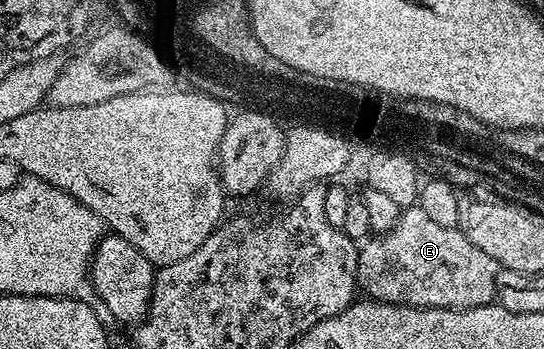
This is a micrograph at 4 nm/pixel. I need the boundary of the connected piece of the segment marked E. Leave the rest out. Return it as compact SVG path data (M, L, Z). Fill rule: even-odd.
M416 203L403 208L398 214L397 223L390 228L387 233L380 233L371 236L359 248L358 251L358 276L357 284L360 286L367 298L375 301L387 301L393 305L416 305L420 309L471 309L472 307L480 307L481 305L491 304L498 296L498 270L499 266L496 259L492 259L492 255L480 251L480 247L476 247L476 243L472 243L472 239L468 239L463 235L461 229L453 229L452 227L443 227L440 223L435 223L430 216L425 213Z

